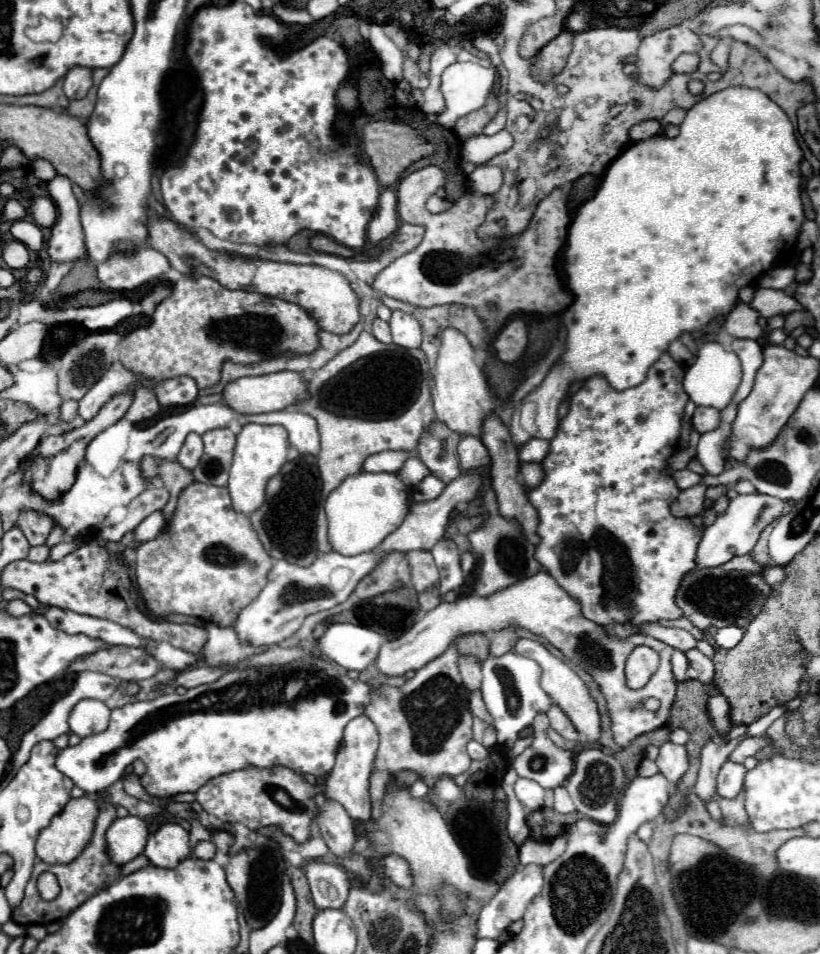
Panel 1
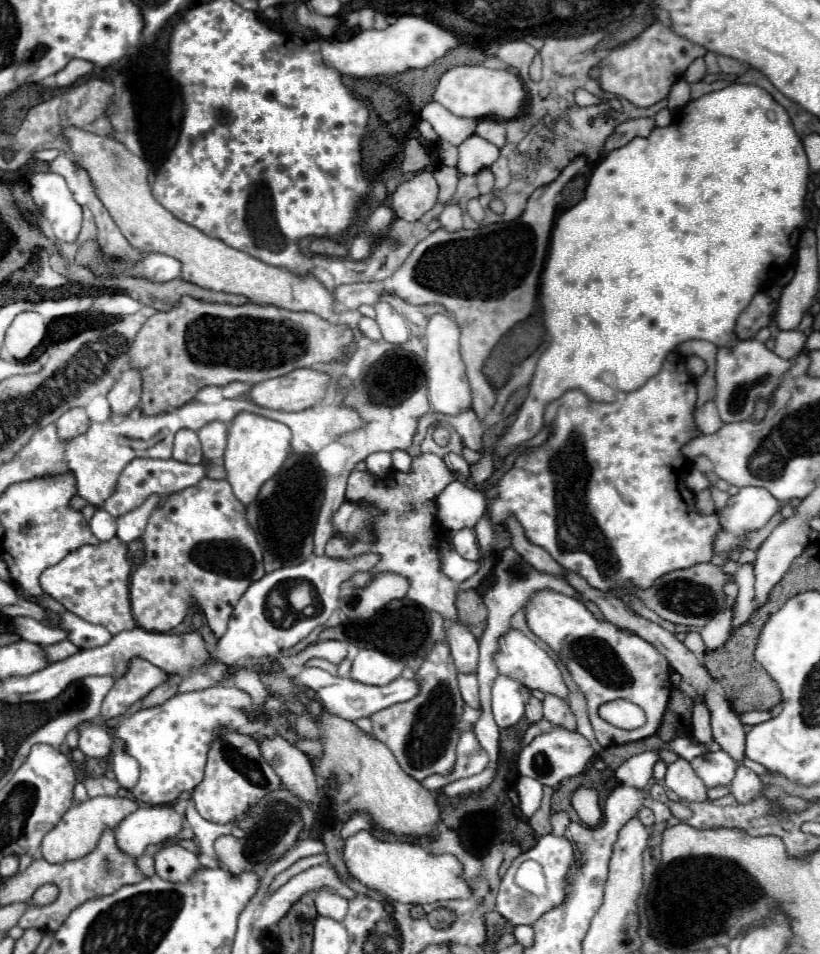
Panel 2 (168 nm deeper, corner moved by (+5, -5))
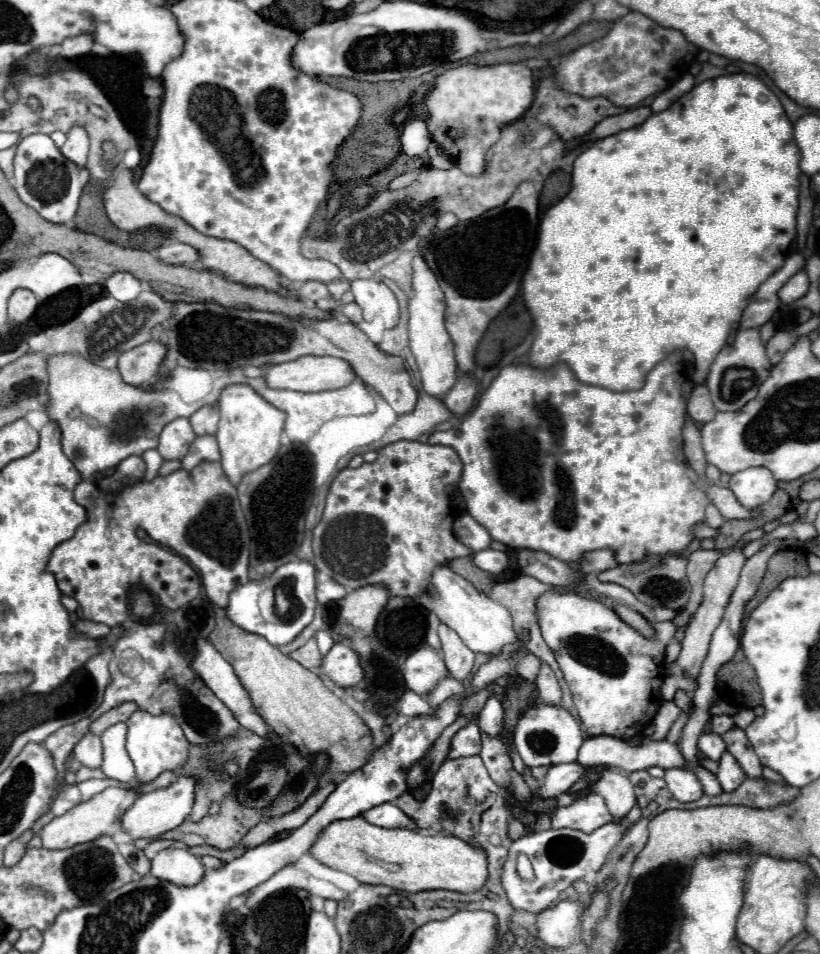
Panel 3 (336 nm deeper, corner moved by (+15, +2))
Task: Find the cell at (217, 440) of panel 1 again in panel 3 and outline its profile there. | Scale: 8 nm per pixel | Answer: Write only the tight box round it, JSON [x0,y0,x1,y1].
[190,406,218,436]

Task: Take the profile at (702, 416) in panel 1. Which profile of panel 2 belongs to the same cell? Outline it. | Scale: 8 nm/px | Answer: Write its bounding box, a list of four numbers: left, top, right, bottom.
[694,401,724,435]

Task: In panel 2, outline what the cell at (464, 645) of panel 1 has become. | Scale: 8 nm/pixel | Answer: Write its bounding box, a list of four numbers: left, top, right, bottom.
[456,589,488,639]

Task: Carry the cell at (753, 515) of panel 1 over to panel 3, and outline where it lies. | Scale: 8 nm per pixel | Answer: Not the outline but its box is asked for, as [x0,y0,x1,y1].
[728,468,778,510]

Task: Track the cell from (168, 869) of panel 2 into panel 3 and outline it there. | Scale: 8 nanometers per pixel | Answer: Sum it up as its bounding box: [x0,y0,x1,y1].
[150,848,204,886]

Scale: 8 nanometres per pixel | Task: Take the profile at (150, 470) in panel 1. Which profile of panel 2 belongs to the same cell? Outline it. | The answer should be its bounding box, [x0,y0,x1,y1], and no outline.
[92,459,208,517]

